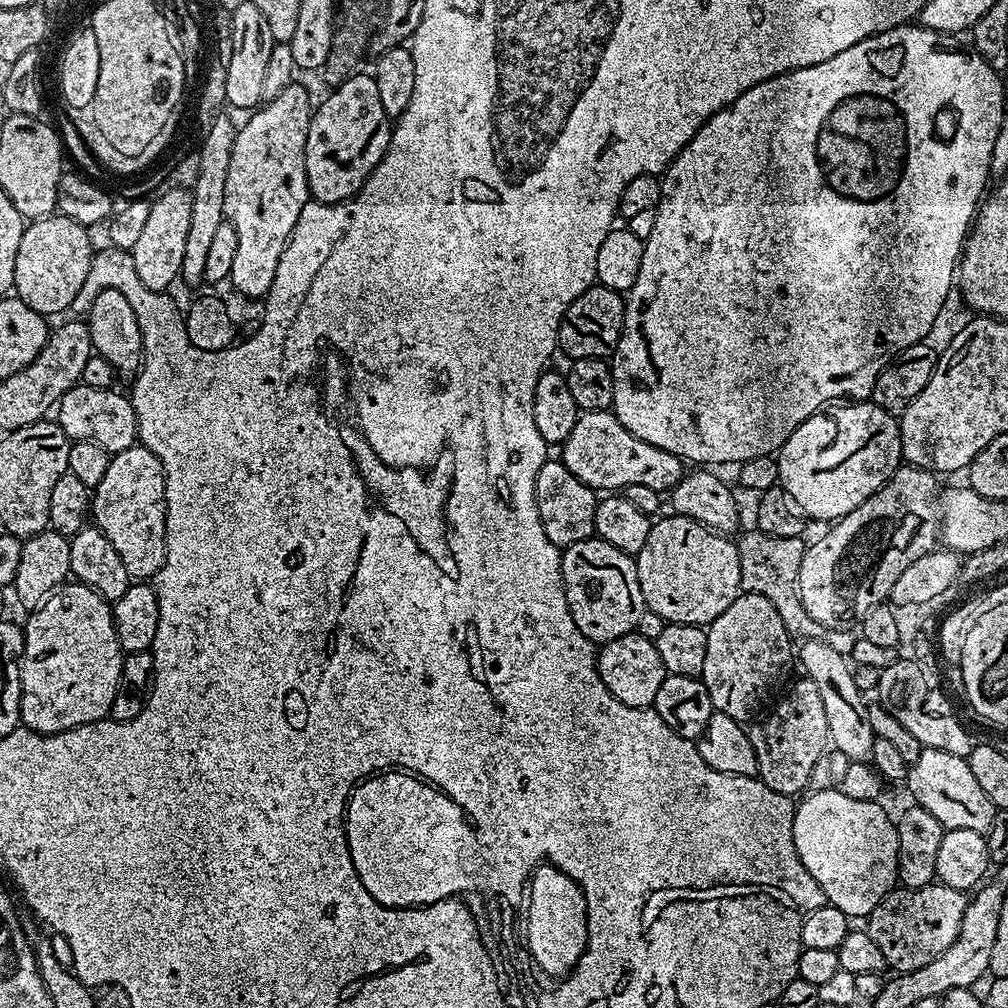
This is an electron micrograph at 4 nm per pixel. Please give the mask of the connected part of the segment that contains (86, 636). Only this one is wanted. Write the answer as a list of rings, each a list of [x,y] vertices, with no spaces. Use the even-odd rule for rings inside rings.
[[[65,582],[52,593],[51,597],[44,601],[43,605],[35,609],[34,614],[28,621],[23,621],[24,649],[20,655],[20,722],[25,728],[32,732],[42,732],[45,736],[52,736],[54,733],[65,728],[77,728],[90,720],[103,720],[109,715],[110,705],[116,697],[118,681],[122,674],[125,653],[118,646],[118,634],[114,630],[114,618],[111,615],[112,604],[107,600],[100,599],[98,593],[90,590],[90,586],[79,582]]]

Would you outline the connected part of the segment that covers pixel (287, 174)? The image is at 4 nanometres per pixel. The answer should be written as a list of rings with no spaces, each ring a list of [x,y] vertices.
[[[291,82],[275,98],[261,103],[260,107],[249,115],[252,117],[236,129],[230,154],[230,170],[226,170],[224,203],[225,221],[232,224],[234,232],[238,234],[238,250],[234,250],[230,284],[252,300],[259,301],[267,297],[274,282],[274,274],[278,274],[278,262],[298,222],[298,214],[302,214],[302,206],[310,200],[306,178],[306,134],[310,130],[313,111],[314,100],[308,97],[307,90],[298,82]]]

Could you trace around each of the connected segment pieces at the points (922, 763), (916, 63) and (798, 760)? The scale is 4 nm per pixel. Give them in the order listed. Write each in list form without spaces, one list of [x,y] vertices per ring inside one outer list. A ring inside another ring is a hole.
[[[924,748],[918,762],[909,767],[906,787],[912,791],[916,799],[913,801],[934,814],[934,818],[938,818],[946,830],[974,830],[986,834],[990,830],[990,822],[994,822],[997,808],[990,802],[990,798],[986,798],[982,786],[978,786],[965,757],[946,754],[946,750]]]
[[[909,22],[909,23],[907,23],[907,24],[899,24],[899,25],[898,25],[898,27],[896,27],[896,28],[891,28],[891,29],[890,29],[890,30],[886,30],[886,31],[885,31],[885,32],[879,32],[879,33],[878,33],[878,34],[874,34],[874,35],[873,35],[873,36],[871,36],[871,37],[870,37],[870,38],[866,38],[866,39],[865,39],[865,40],[863,40],[863,41],[862,41],[862,42],[858,42],[858,43],[857,43],[857,44],[855,44],[855,45],[854,45],[854,46],[850,46],[850,50],[842,50],[842,54],[834,54],[834,58],[826,58],[826,62],[818,62],[818,66],[806,66],[806,67],[805,67],[805,68],[799,68],[799,69],[798,69],[798,70],[794,70],[794,71],[793,71],[793,72],[787,72],[787,73],[786,73],[786,74],[782,74],[782,75],[781,75],[781,76],[775,76],[775,77],[774,77],[774,78],[770,78],[770,79],[769,79],[769,80],[767,80],[767,81],[766,81],[766,82],[758,82],[758,83],[757,83],[757,84],[755,84],[755,85],[754,85],[754,86],[750,86],[750,90],[746,90],[746,91],[745,91],[745,92],[743,92],[743,93],[742,93],[742,94],[741,94],[741,95],[740,95],[740,97],[738,97],[738,98],[737,98],[737,99],[736,99],[736,100],[735,100],[735,101],[734,101],[734,102],[730,102],[730,103],[729,103],[729,104],[727,104],[727,105],[726,105],[726,107],[725,107],[725,108],[723,108],[723,109],[722,109],[722,110],[718,110],[718,111],[717,111],[717,112],[716,112],[716,113],[714,113],[714,115],[712,115],[712,117],[711,117],[711,118],[710,118],[710,119],[708,119],[708,120],[707,120],[707,122],[705,122],[705,123],[704,123],[704,125],[702,125],[702,127],[700,127],[700,129],[699,129],[699,130],[697,130],[697,132],[696,132],[696,133],[695,133],[695,134],[694,134],[694,138],[690,138],[690,142],[689,142],[689,143],[688,143],[688,145],[686,145],[686,146],[685,146],[685,147],[684,147],[684,149],[682,149],[682,150],[681,150],[681,152],[680,152],[680,153],[678,153],[678,155],[676,155],[676,156],[675,156],[675,158],[674,158],[674,159],[673,159],[673,160],[672,160],[672,161],[671,161],[671,162],[669,162],[669,164],[668,164],[668,169],[666,169],[666,170],[665,170],[665,171],[664,171],[664,173],[663,173],[663,174],[662,174],[662,179],[661,179],[661,180],[660,180],[660,201],[659,201],[659,202],[658,202],[658,203],[657,203],[657,204],[656,204],[656,207],[655,207],[655,210],[656,210],[656,217],[655,217],[655,218],[654,218],[654,230],[650,230],[650,238],[646,238],[646,239],[645,239],[645,240],[644,240],[644,249],[643,249],[643,250],[642,250],[642,266],[638,266],[638,279],[636,279],[636,281],[635,281],[635,282],[634,282],[634,286],[633,286],[633,287],[632,287],[632,289],[631,289],[631,290],[629,290],[629,291],[628,291],[628,292],[627,292],[627,293],[626,293],[626,299],[625,299],[625,302],[624,302],[624,325],[623,325],[623,326],[622,326],[622,334],[621,334],[621,335],[620,335],[620,337],[619,337],[619,338],[618,338],[618,342],[617,342],[617,343],[616,343],[616,349],[615,349],[615,350],[613,350],[613,351],[612,351],[612,354],[611,354],[611,357],[610,357],[610,367],[611,367],[611,370],[612,370],[612,381],[613,381],[613,382],[614,382],[614,398],[613,398],[613,399],[612,399],[612,406],[611,406],[611,409],[610,409],[610,411],[612,411],[612,412],[613,412],[613,413],[614,413],[614,414],[615,414],[615,415],[616,415],[616,420],[617,420],[617,421],[618,421],[618,422],[622,422],[622,426],[626,426],[626,430],[630,430],[630,434],[634,434],[634,438],[642,438],[642,442],[650,442],[650,446],[658,446],[658,450],[666,450],[666,451],[667,451],[667,452],[669,452],[669,453],[670,453],[670,454],[674,454],[674,455],[675,455],[675,456],[678,456],[678,457],[680,457],[680,459],[681,459],[681,460],[683,460],[683,461],[685,461],[685,462],[687,462],[687,463],[688,463],[688,464],[689,464],[689,465],[692,465],[692,466],[716,466],[716,465],[712,465],[712,464],[733,464],[733,466],[739,466],[739,465],[741,465],[741,464],[743,464],[743,463],[744,463],[744,461],[746,461],[746,460],[749,460],[749,459],[750,459],[750,458],[758,458],[758,457],[759,457],[759,456],[770,456],[770,455],[773,455],[773,454],[776,454],[776,453],[779,453],[779,451],[780,451],[780,448],[781,448],[781,447],[782,447],[782,446],[783,446],[783,445],[784,445],[784,443],[785,443],[785,442],[786,442],[786,438],[790,438],[790,434],[794,434],[794,430],[798,430],[798,426],[802,426],[802,422],[806,422],[806,418],[810,418],[810,417],[811,417],[811,416],[812,416],[812,415],[813,415],[813,414],[815,414],[815,412],[819,412],[819,411],[821,411],[821,409],[823,409],[823,408],[824,408],[824,407],[825,407],[825,406],[828,406],[828,405],[831,405],[831,404],[832,404],[832,403],[833,403],[833,402],[864,402],[864,401],[867,401],[867,400],[868,400],[868,399],[869,399],[869,397],[871,397],[871,394],[872,394],[872,391],[873,391],[873,390],[874,390],[874,382],[875,382],[875,381],[876,381],[876,379],[877,379],[877,378],[878,378],[878,374],[879,374],[879,373],[880,373],[880,371],[882,371],[882,370],[883,370],[883,369],[884,369],[884,367],[885,367],[885,366],[886,366],[886,365],[888,365],[888,364],[891,364],[891,363],[892,363],[892,361],[893,361],[893,360],[895,360],[895,359],[896,359],[896,355],[898,355],[898,353],[900,353],[900,352],[901,352],[901,351],[902,351],[902,350],[906,350],[906,349],[907,349],[907,348],[909,348],[909,347],[910,347],[910,346],[914,346],[914,345],[915,345],[915,344],[919,344],[919,343],[921,343],[921,341],[923,341],[923,340],[924,340],[924,339],[925,339],[925,337],[927,337],[927,336],[924,336],[924,335],[926,335],[926,334],[927,334],[927,332],[928,332],[928,331],[930,331],[930,330],[931,330],[931,328],[932,328],[932,327],[934,327],[934,326],[935,326],[935,324],[936,324],[936,319],[938,319],[938,318],[939,318],[939,316],[940,316],[940,311],[942,311],[942,310],[943,310],[943,308],[944,308],[944,303],[946,303],[946,302],[947,302],[947,300],[948,300],[948,295],[950,295],[950,294],[951,294],[951,292],[954,292],[954,277],[955,277],[955,276],[956,276],[956,275],[957,275],[957,272],[958,272],[958,265],[959,265],[959,262],[960,262],[960,258],[961,258],[961,255],[962,255],[962,253],[963,253],[963,250],[964,250],[964,242],[965,242],[965,240],[967,240],[967,239],[968,239],[968,233],[969,233],[969,231],[970,231],[970,229],[971,229],[971,227],[972,227],[972,225],[973,225],[973,223],[974,223],[974,221],[975,221],[975,218],[976,218],[976,213],[977,213],[977,211],[978,211],[978,209],[979,209],[979,207],[980,207],[980,205],[981,205],[981,203],[982,203],[982,197],[983,197],[983,196],[984,196],[984,195],[985,195],[985,192],[986,192],[986,189],[987,189],[987,188],[988,188],[988,187],[989,187],[989,184],[988,184],[988,176],[989,176],[989,177],[990,177],[990,173],[991,173],[991,172],[992,172],[992,155],[993,155],[993,154],[994,154],[994,138],[998,138],[998,130],[999,130],[999,129],[1000,129],[1000,127],[1001,127],[1001,126],[1002,126],[1002,118],[1003,118],[1003,117],[1004,117],[1004,116],[1005,116],[1005,114],[1006,114],[1006,108],[1004,108],[1004,84],[1003,84],[1003,82],[1002,82],[1002,81],[1000,81],[1000,80],[1003,80],[1003,79],[1002,79],[1002,76],[1001,76],[1001,73],[998,73],[998,72],[995,72],[995,70],[994,70],[994,69],[992,69],[992,68],[991,68],[991,66],[990,66],[990,65],[989,65],[989,64],[987,64],[987,62],[986,62],[986,61],[984,61],[984,60],[983,60],[983,58],[981,58],[981,57],[980,57],[980,56],[979,56],[979,54],[977,54],[977,52],[976,52],[976,51],[975,51],[975,50],[967,50],[967,51],[968,51],[968,52],[963,52],[963,50],[962,50],[962,49],[960,49],[960,48],[944,48],[944,44],[943,44],[943,42],[942,42],[942,41],[940,41],[940,40],[943,40],[943,39],[942,39],[942,36],[941,36],[941,33],[938,33],[938,32],[935,32],[935,31],[934,31],[934,30],[930,30],[930,29],[929,29],[929,28],[922,28],[922,27],[920,27],[920,25],[919,25],[919,23],[916,23],[916,22]]]
[[[800,678],[777,702],[776,709],[765,720],[758,721],[753,728],[749,727],[747,734],[757,754],[758,779],[770,786],[770,790],[778,790],[778,794],[795,797],[796,792],[803,793],[809,787],[807,784],[812,780],[816,763],[830,748],[826,710],[822,706],[818,686],[813,680]]]

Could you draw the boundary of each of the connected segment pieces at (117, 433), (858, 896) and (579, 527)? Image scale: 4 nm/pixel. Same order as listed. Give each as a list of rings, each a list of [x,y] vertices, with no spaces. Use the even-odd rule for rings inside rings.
[[[79,382],[60,396],[59,403],[54,408],[54,419],[73,442],[89,440],[102,446],[109,454],[133,447],[138,440],[136,411],[131,399],[125,393],[123,396],[116,391],[115,387],[99,388]]]
[[[836,786],[811,792],[796,804],[794,814],[792,833],[798,858],[818,882],[827,903],[850,918],[867,918],[898,884],[898,834],[893,817],[888,817],[883,803],[846,798]]]
[[[549,458],[544,461],[542,470],[536,472],[534,490],[538,502],[538,518],[542,518],[542,530],[546,530],[546,538],[550,538],[556,548],[563,550],[574,546],[574,542],[593,539],[596,530],[597,493],[574,478],[563,459]]]

